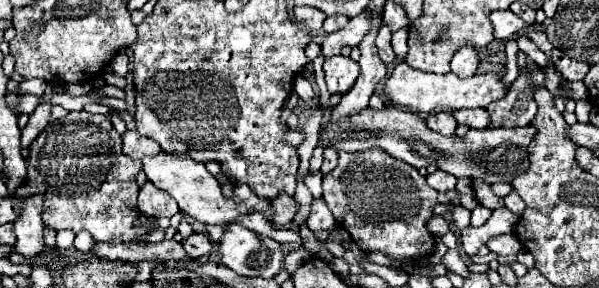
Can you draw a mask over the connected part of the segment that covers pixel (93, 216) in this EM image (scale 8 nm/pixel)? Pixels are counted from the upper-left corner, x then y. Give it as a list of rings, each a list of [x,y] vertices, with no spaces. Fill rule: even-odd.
[[[69,112],[65,118],[49,122],[29,146],[27,170],[29,182],[19,192],[21,196],[43,194],[43,224],[53,230],[89,230],[99,242],[125,242],[145,240],[153,232],[149,226],[157,224],[157,218],[149,218],[137,210],[139,186],[135,176],[141,170],[141,162],[123,154],[121,134],[113,128],[109,116]],[[141,218],[147,218],[149,226],[143,226]]]

